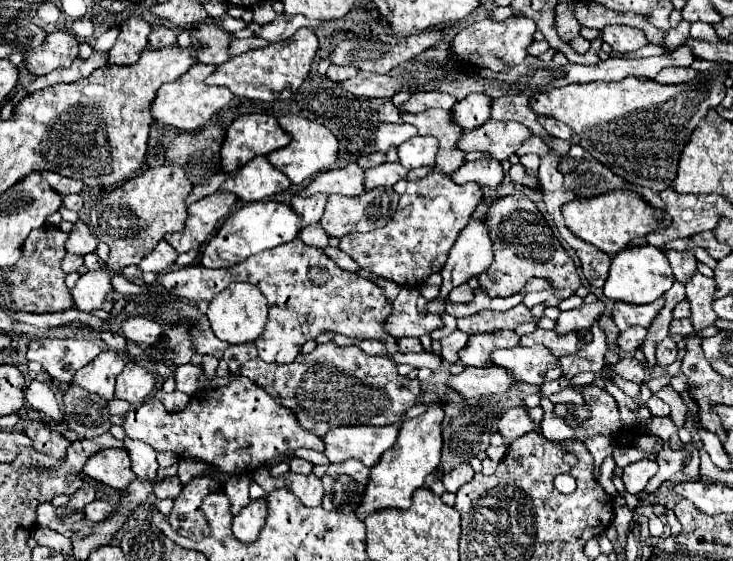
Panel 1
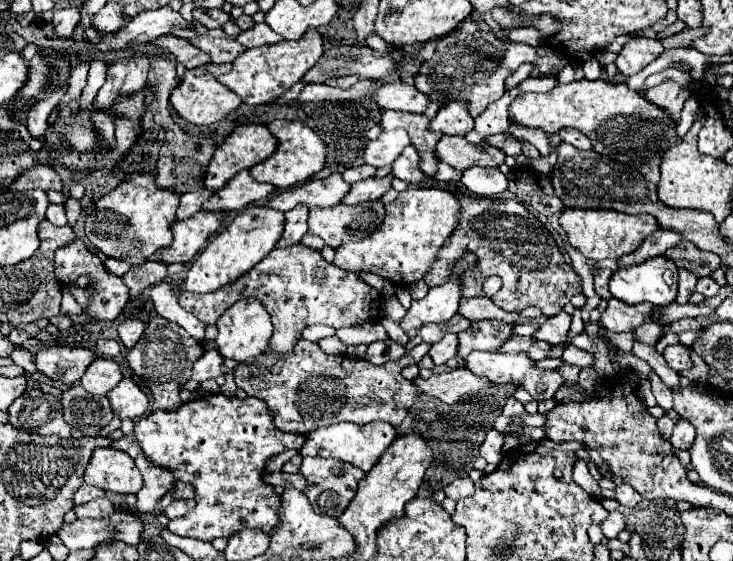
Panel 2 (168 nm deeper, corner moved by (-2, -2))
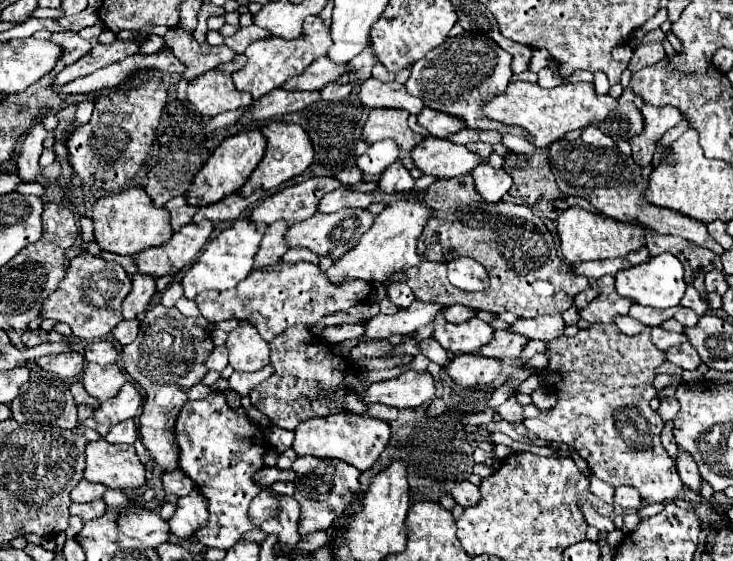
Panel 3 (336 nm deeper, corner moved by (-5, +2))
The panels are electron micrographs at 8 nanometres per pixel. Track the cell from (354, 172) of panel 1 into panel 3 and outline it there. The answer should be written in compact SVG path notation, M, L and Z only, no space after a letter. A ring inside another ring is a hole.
M326 176L326 178L310 178L306 182L286 186L274 194L270 194L264 202L260 202L250 218L254 222L276 222L286 220L290 226L310 218L314 212L318 212L318 202L324 194L336 190L342 186L338 178Z

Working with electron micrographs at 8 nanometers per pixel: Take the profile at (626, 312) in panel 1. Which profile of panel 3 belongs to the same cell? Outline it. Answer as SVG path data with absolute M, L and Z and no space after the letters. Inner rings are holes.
M612 294L612 296L596 296L590 304L588 304L588 308L584 308L582 312L580 312L580 316L584 318L584 320L588 320L588 322L600 322L600 324L610 324L610 322L614 322L614 318L616 316L620 316L620 314L628 314L628 310L630 310L630 306L632 306L634 302L630 302L630 298L622 298L622 296L618 296L618 294Z

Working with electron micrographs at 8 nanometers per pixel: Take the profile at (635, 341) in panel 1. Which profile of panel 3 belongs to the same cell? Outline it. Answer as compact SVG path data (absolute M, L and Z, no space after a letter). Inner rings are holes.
M652 326L652 342L658 350L668 350L670 346L676 346L676 344L682 344L686 342L686 336L684 334L676 334L676 332L668 332L664 330L662 326Z

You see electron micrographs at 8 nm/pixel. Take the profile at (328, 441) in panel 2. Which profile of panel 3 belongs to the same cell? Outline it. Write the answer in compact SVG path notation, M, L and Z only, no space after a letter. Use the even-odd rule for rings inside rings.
M332 414L326 418L312 418L302 422L296 430L294 430L296 438L292 442L292 448L298 452L298 456L316 456L316 458L340 458L344 462L348 462L350 466L356 466L358 470L368 470L378 456L382 454L382 450L386 448L392 432L390 432L390 424L376 420L376 418L368 418L368 416L358 416L358 414Z

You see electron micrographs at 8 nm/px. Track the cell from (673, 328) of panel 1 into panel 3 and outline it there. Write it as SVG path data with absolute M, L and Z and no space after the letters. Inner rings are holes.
M680 306L680 308L676 310L674 318L676 318L682 326L694 326L694 324L698 322L698 318L700 318L700 316L698 316L698 314L694 314L690 308L682 308L682 306Z

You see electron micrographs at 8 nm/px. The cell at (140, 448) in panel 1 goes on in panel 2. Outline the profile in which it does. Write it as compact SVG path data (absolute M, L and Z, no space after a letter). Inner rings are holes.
M123 436L123 438L119 438L119 440L113 440L111 446L113 446L115 450L127 452L131 458L137 458L137 454L143 452L141 446L137 444L137 438L135 438L135 436Z

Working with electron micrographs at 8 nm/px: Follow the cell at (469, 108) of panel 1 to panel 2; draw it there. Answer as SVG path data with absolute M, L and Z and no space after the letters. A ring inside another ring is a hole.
M449 102L445 108L437 112L429 130L443 132L447 136L465 136L473 130L473 118L467 114L465 102Z

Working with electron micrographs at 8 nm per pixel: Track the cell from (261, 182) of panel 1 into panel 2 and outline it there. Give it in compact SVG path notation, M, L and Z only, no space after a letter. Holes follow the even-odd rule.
M243 170L235 174L223 190L215 192L209 200L205 200L201 210L207 210L207 212L241 210L251 202L267 198L273 190L275 188L271 184L259 184L249 176L249 170Z

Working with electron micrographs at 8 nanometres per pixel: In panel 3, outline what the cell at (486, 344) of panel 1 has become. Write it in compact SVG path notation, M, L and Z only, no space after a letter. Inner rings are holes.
M474 316L462 324L450 324L450 322L438 324L432 336L448 352L466 354L466 352L478 352L482 346L486 346L486 342L494 338L494 328L488 322Z

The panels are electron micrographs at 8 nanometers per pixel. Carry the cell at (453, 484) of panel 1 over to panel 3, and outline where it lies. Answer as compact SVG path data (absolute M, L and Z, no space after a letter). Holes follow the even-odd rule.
M462 480L456 484L456 488L452 490L452 496L454 500L460 504L460 506L474 506L478 500L480 500L480 490L478 486L474 486L472 482L468 480Z

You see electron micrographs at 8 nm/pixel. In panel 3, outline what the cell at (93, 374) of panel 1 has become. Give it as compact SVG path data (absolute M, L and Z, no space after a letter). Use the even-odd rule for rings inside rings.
M86 364L86 370L82 374L82 384L88 390L88 394L96 396L100 402L112 398L122 386L126 378L122 370L116 364L100 366L100 364Z

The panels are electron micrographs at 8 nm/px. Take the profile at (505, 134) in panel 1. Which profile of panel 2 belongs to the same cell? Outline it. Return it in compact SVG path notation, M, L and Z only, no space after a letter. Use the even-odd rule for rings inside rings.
M443 136L435 144L435 154L439 162L445 162L459 172L471 166L501 166L505 160L505 154L501 150L495 150L487 144L473 146L463 136Z

